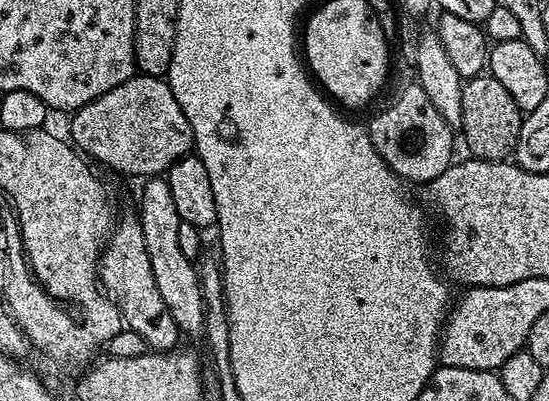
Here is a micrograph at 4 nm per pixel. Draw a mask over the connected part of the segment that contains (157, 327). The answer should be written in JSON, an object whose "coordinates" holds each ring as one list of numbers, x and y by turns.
{"coordinates":[[138,215,118,217,112,227,110,237,103,245,101,253,101,287,114,300,123,315,126,327,137,330,145,338,148,349,157,352,170,352,181,340,177,322,165,307,157,282,153,278,153,265,149,263,149,250,145,250,145,234,141,230]]}

